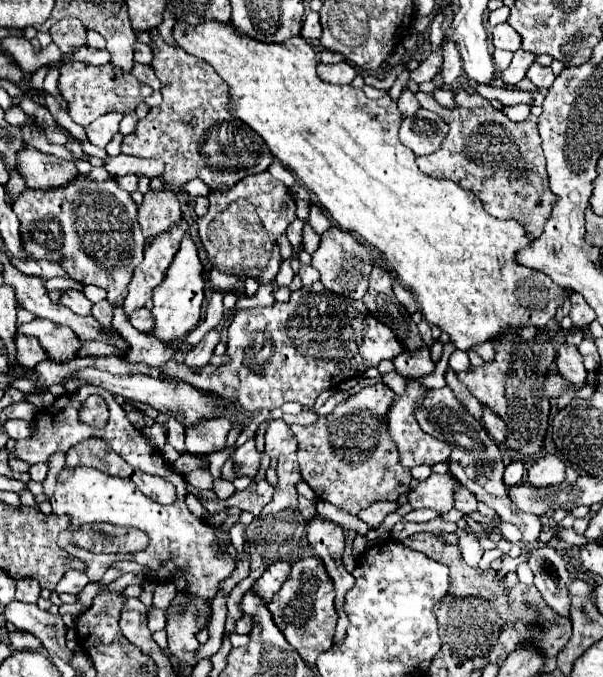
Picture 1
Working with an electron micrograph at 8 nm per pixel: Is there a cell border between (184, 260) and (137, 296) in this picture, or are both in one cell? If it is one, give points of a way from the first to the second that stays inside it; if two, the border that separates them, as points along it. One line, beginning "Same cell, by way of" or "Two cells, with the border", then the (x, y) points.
Two cells, with the border (152, 299), (154, 290), (162, 284), (169, 265), (171, 265), (175, 255), (179, 252), (181, 241), (188, 234)

